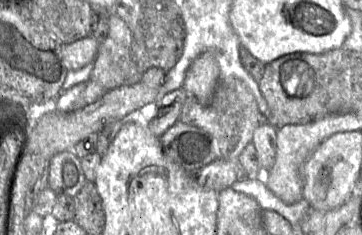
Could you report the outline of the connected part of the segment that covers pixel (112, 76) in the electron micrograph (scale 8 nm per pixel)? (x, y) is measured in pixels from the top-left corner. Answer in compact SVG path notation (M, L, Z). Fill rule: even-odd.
M107 37L98 43L98 50L94 58L94 67L87 81L79 83L66 92L62 91L55 99L55 110L57 112L69 112L82 108L98 100L108 91L123 86L133 84L141 80L141 71L132 58L130 48L126 48Z

